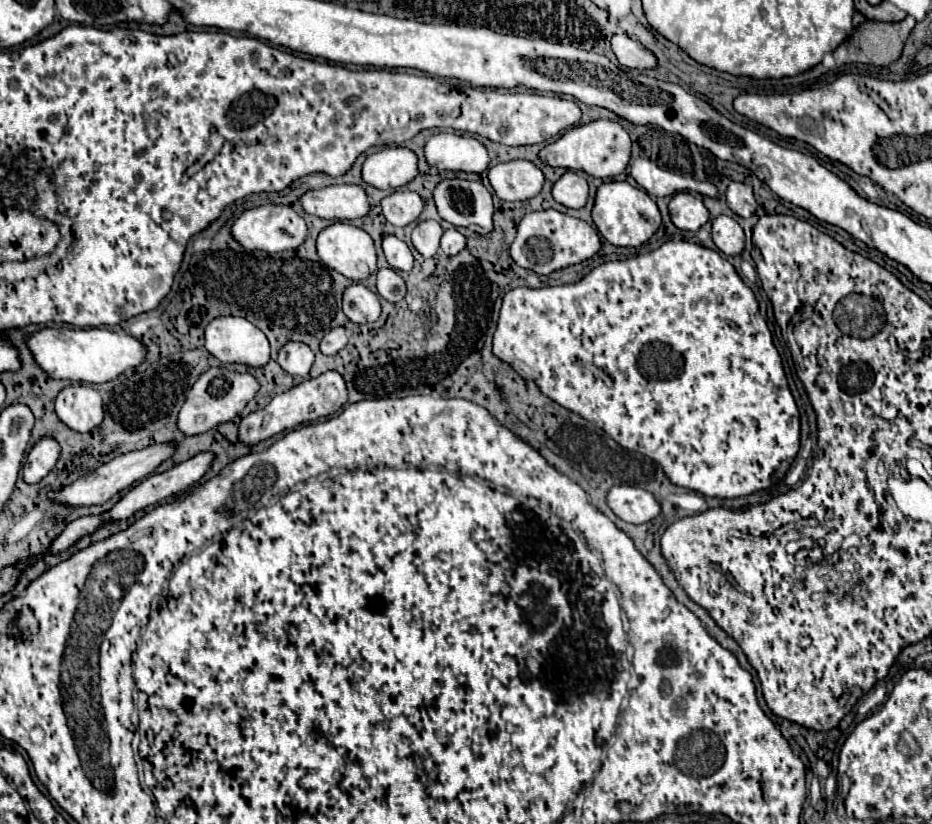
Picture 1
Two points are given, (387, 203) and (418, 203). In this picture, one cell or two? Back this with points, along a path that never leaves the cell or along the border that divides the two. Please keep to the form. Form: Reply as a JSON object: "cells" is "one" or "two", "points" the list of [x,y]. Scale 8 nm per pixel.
{"cells":"one","points":[[402,203]]}

